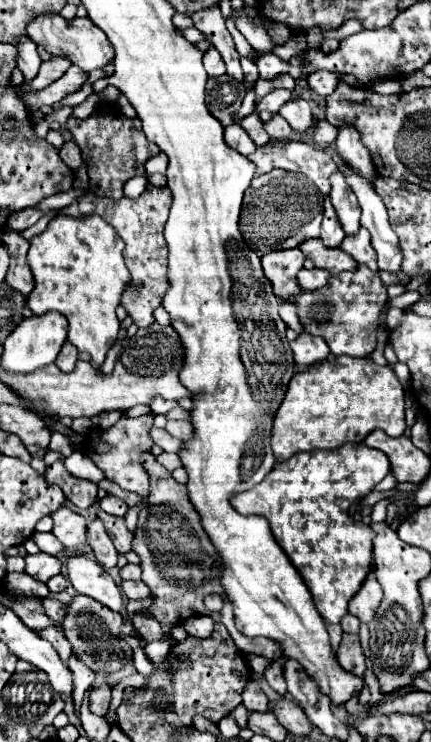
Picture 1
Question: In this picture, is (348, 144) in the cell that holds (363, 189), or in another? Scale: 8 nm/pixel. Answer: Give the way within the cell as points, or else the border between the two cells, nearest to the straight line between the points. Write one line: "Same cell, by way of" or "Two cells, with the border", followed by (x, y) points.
Two cells, with the border (336, 152), (356, 172), (361, 173), (366, 180), (370, 180), (374, 184)

